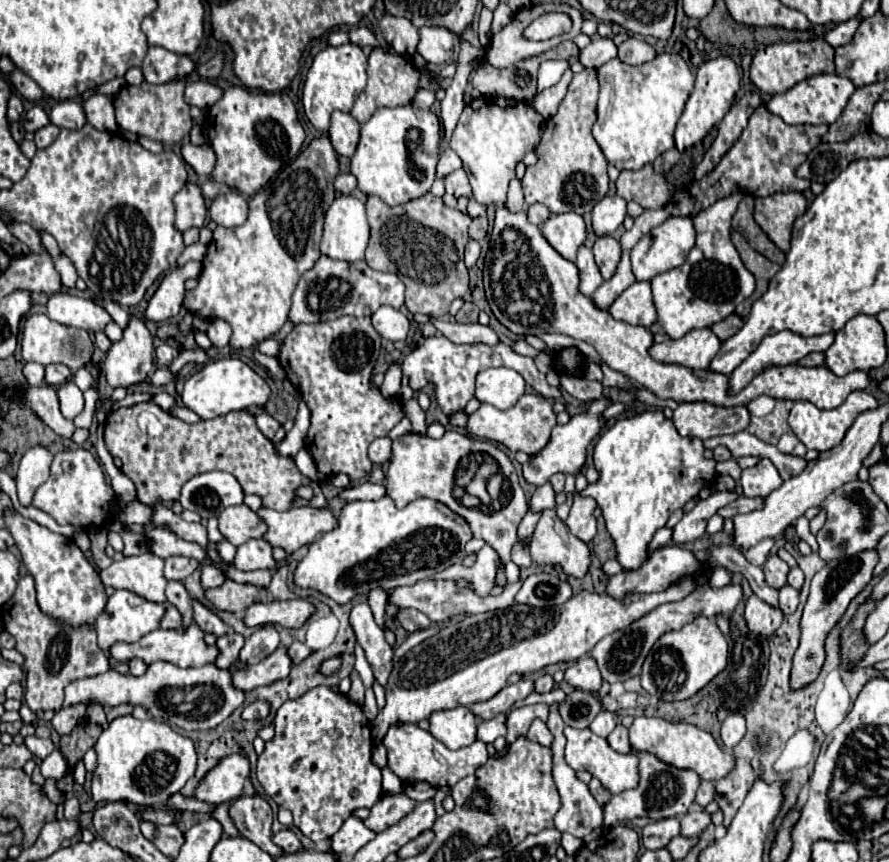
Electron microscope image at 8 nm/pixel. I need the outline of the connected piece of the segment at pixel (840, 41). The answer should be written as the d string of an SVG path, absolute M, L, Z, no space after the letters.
M853 17L853 19L849 19L849 21L839 23L835 29L831 29L831 31L825 35L827 43L833 45L833 47L841 47L841 45L845 45L845 43L851 43L851 39L853 39L859 23L861 23L861 17Z

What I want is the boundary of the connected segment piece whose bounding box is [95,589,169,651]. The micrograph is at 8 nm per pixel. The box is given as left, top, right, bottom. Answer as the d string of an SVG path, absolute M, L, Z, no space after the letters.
M115 591L111 597L109 597L109 603L107 603L107 611L101 613L97 617L97 623L95 623L95 631L97 631L97 637L99 637L99 647L103 651L109 651L109 647L113 643L135 643L137 639L141 639L143 635L147 635L149 631L155 631L167 611L167 601L165 603L153 603L153 601L147 601L131 591Z

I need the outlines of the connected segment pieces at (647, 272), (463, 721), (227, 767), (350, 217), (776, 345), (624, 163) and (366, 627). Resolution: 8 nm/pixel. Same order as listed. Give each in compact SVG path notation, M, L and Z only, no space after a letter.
M671 215L665 223L657 225L649 235L645 235L631 249L631 265L633 265L635 279L637 281L651 281L655 275L679 267L681 263L685 263L693 243L695 243L695 227L693 227L691 217L673 217Z
M469 707L435 711L429 723L429 733L449 749L463 749L477 739L477 719Z
M233 753L223 757L195 789L195 799L205 803L225 803L243 795L245 779L249 777L249 761L247 757Z
M337 195L325 213L321 253L331 259L359 261L369 243L365 205L353 195Z
M791 331L767 335L761 345L731 373L731 393L741 391L755 375L773 365L791 365L815 351L827 351L833 345L835 333L817 337L801 337Z
M663 53L635 67L611 59L597 69L597 75L601 91L593 137L611 165L619 171L641 169L675 145L673 131L695 81L683 57Z
M357 603L351 609L349 623L355 631L355 637L359 645L365 649L367 661L371 663L375 679L385 685L387 677L393 669L391 657L393 657L393 647L385 639L385 631L375 623L371 607L367 603Z

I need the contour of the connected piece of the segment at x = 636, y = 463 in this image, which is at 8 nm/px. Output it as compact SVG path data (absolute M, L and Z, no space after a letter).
M647 409L633 417L617 419L595 443L593 451L595 469L599 471L599 481L589 483L579 495L589 495L597 501L603 511L607 531L615 541L617 561L623 569L637 569L647 559L647 543L653 533L661 529L675 509L681 509L687 501L695 499L703 487L711 487L717 481L715 459L703 457L703 441L697 437L681 437L673 427L673 421L663 415L661 409Z

